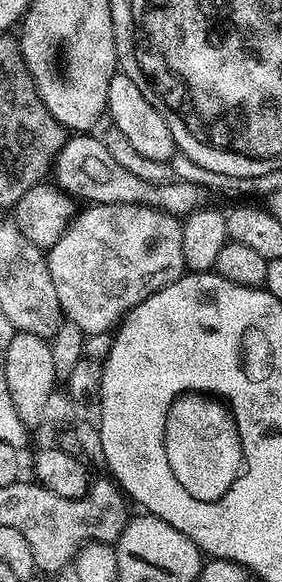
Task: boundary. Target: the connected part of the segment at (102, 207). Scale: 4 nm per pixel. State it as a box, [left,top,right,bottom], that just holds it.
[46,204,186,335]

